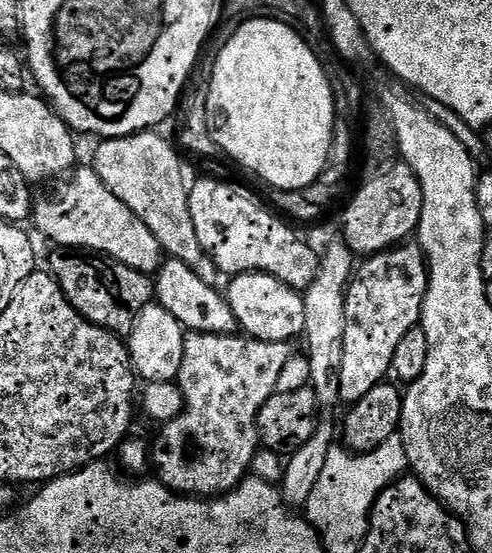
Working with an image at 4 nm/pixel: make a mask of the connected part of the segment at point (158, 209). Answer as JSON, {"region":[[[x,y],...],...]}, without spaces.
{"region":[[[149,130],[113,140],[101,139],[90,160],[90,166],[98,178],[102,178],[106,190],[110,190],[118,202],[122,202],[131,212],[138,214],[142,222],[146,222],[150,234],[158,238],[161,249],[171,259],[196,266],[202,260],[202,253],[194,221],[190,218],[189,185],[183,174],[184,164],[174,144],[172,149],[171,142],[160,134],[159,131]]]}

